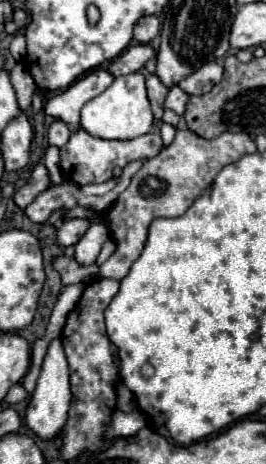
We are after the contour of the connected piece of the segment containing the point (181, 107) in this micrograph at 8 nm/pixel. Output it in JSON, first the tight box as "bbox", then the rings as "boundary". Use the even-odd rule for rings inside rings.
{"bbox":[163,86,187,116],"boundary":[[[173,86],[163,102],[163,108],[171,108],[173,112],[177,112],[179,116],[185,112],[185,104],[187,104],[187,94],[179,88],[179,86]]]}

